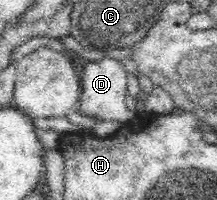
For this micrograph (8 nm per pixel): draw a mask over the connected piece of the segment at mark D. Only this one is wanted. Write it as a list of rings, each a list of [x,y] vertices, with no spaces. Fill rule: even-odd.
[[[106,54],[98,61],[90,61],[80,73],[81,94],[77,109],[81,113],[97,117],[97,119],[117,120],[121,124],[133,119],[137,114],[127,107],[127,86],[129,86],[129,72],[120,60]]]

